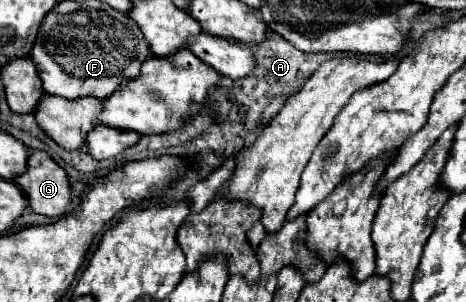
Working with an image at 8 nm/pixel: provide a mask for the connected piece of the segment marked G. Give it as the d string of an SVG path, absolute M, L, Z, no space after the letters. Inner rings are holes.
M32 151L28 171L18 177L16 183L28 193L34 213L62 217L70 211L72 197L68 173L46 151Z

